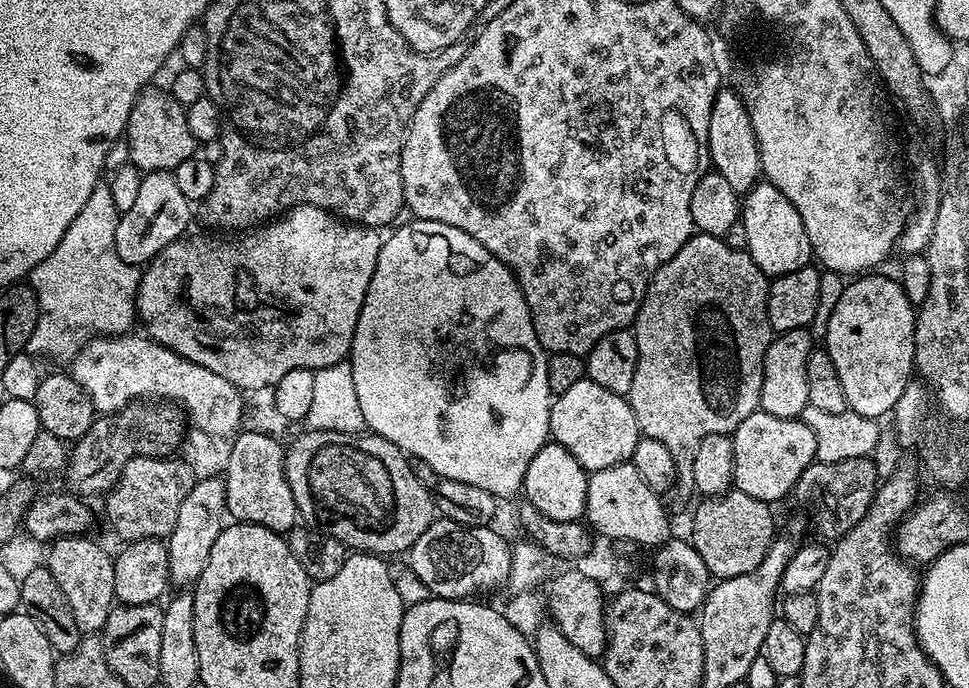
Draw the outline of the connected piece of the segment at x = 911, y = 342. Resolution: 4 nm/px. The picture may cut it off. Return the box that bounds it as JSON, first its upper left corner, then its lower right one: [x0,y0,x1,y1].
[826,274,917,418]

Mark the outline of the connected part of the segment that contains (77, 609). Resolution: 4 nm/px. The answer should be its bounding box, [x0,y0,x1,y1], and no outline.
[46,535,117,634]

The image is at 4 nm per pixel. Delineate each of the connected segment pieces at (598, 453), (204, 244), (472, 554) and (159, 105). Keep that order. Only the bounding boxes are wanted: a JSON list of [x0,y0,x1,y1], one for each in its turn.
[[550,378,641,474],[136,204,381,394],[406,518,512,600],[123,86,198,172]]

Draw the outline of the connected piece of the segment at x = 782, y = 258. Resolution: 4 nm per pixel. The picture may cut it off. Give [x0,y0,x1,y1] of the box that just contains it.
[742,182,813,278]

